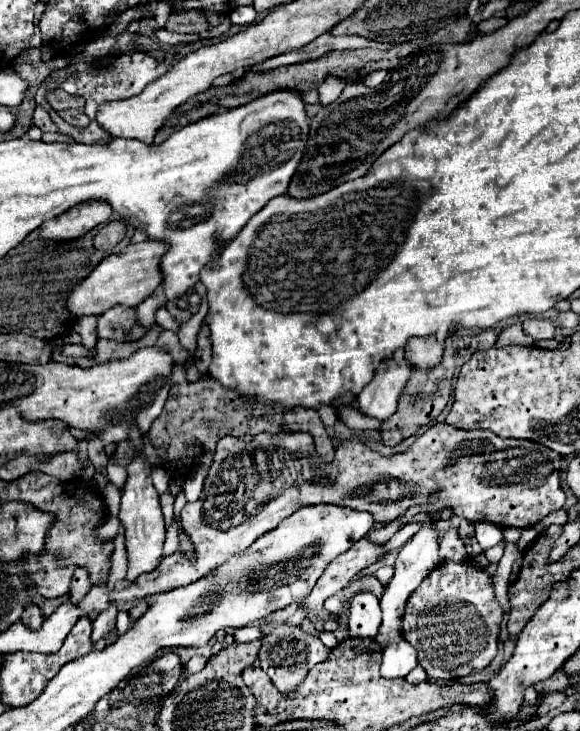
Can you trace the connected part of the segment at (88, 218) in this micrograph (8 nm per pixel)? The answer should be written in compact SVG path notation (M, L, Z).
M86 201L68 209L60 217L46 221L38 231L44 239L76 239L86 235L100 223L106 223L112 215L110 205L106 201Z

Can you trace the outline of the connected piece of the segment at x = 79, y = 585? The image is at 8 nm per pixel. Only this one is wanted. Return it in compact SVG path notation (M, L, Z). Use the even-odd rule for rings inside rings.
M76 567L74 577L72 577L70 599L72 599L72 601L80 601L80 599L86 595L86 591L90 591L90 587L92 587L92 583L90 583L90 575L88 575L88 571L82 569L82 567Z

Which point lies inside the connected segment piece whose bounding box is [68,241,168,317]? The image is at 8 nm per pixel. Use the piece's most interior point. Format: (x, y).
(128, 278)

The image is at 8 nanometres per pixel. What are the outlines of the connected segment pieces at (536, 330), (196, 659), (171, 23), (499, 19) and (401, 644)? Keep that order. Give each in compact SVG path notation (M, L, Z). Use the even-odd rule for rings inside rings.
M526 317L524 319L524 331L536 341L552 339L554 337L554 329L556 329L554 323L550 319L546 319L546 317Z
M194 655L186 665L184 665L184 671L190 675L190 673L198 673L198 671L202 671L204 669L204 665L206 665L206 657L204 655Z
M186 11L186 13L172 13L168 17L166 29L174 31L174 33L190 33L190 35L198 35L200 39L214 39L214 37L222 37L226 35L230 27L230 21L224 21L218 27L212 27L202 11Z
M494 15L494 17L490 17L490 19L486 19L486 21L480 21L480 25L478 25L478 29L480 29L480 33L492 33L492 31L496 31L496 29L500 29L500 27L504 27L506 25L506 17L502 17L502 15Z
M396 637L394 641L390 641L390 645L386 645L382 653L380 673L386 679L398 679L406 677L416 665L416 649L404 637Z

